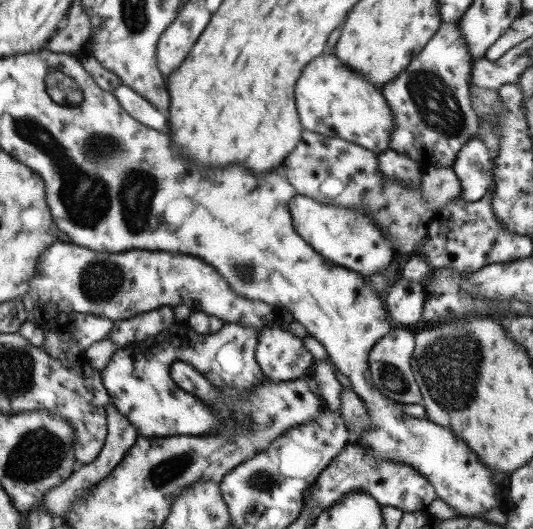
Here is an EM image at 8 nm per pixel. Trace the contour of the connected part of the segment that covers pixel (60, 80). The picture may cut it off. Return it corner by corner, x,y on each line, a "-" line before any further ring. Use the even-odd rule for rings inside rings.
59,70
47,73
44,79
50,98
64,107
76,107
83,100
83,89
75,80

